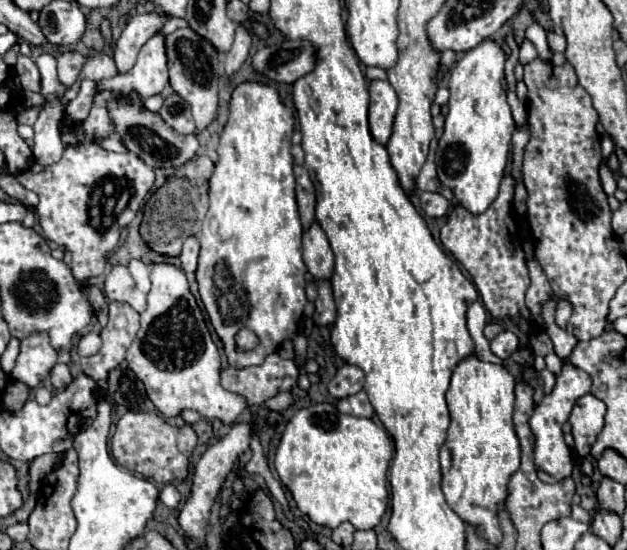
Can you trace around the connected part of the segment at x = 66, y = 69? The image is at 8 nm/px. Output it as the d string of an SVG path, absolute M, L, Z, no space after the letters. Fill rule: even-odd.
M61 52L57 58L57 70L59 70L59 80L65 86L73 86L73 82L79 78L79 72L85 64L87 56L81 52Z

